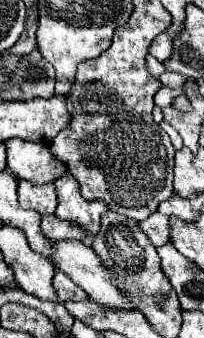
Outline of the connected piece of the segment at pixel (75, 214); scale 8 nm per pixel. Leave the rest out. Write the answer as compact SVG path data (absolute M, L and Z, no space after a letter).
M65 174L53 184L57 188L59 200L55 214L63 220L77 222L87 230L89 236L95 236L99 232L101 218L107 212L107 204L103 204L103 200L83 200L79 192L79 182L71 174Z

